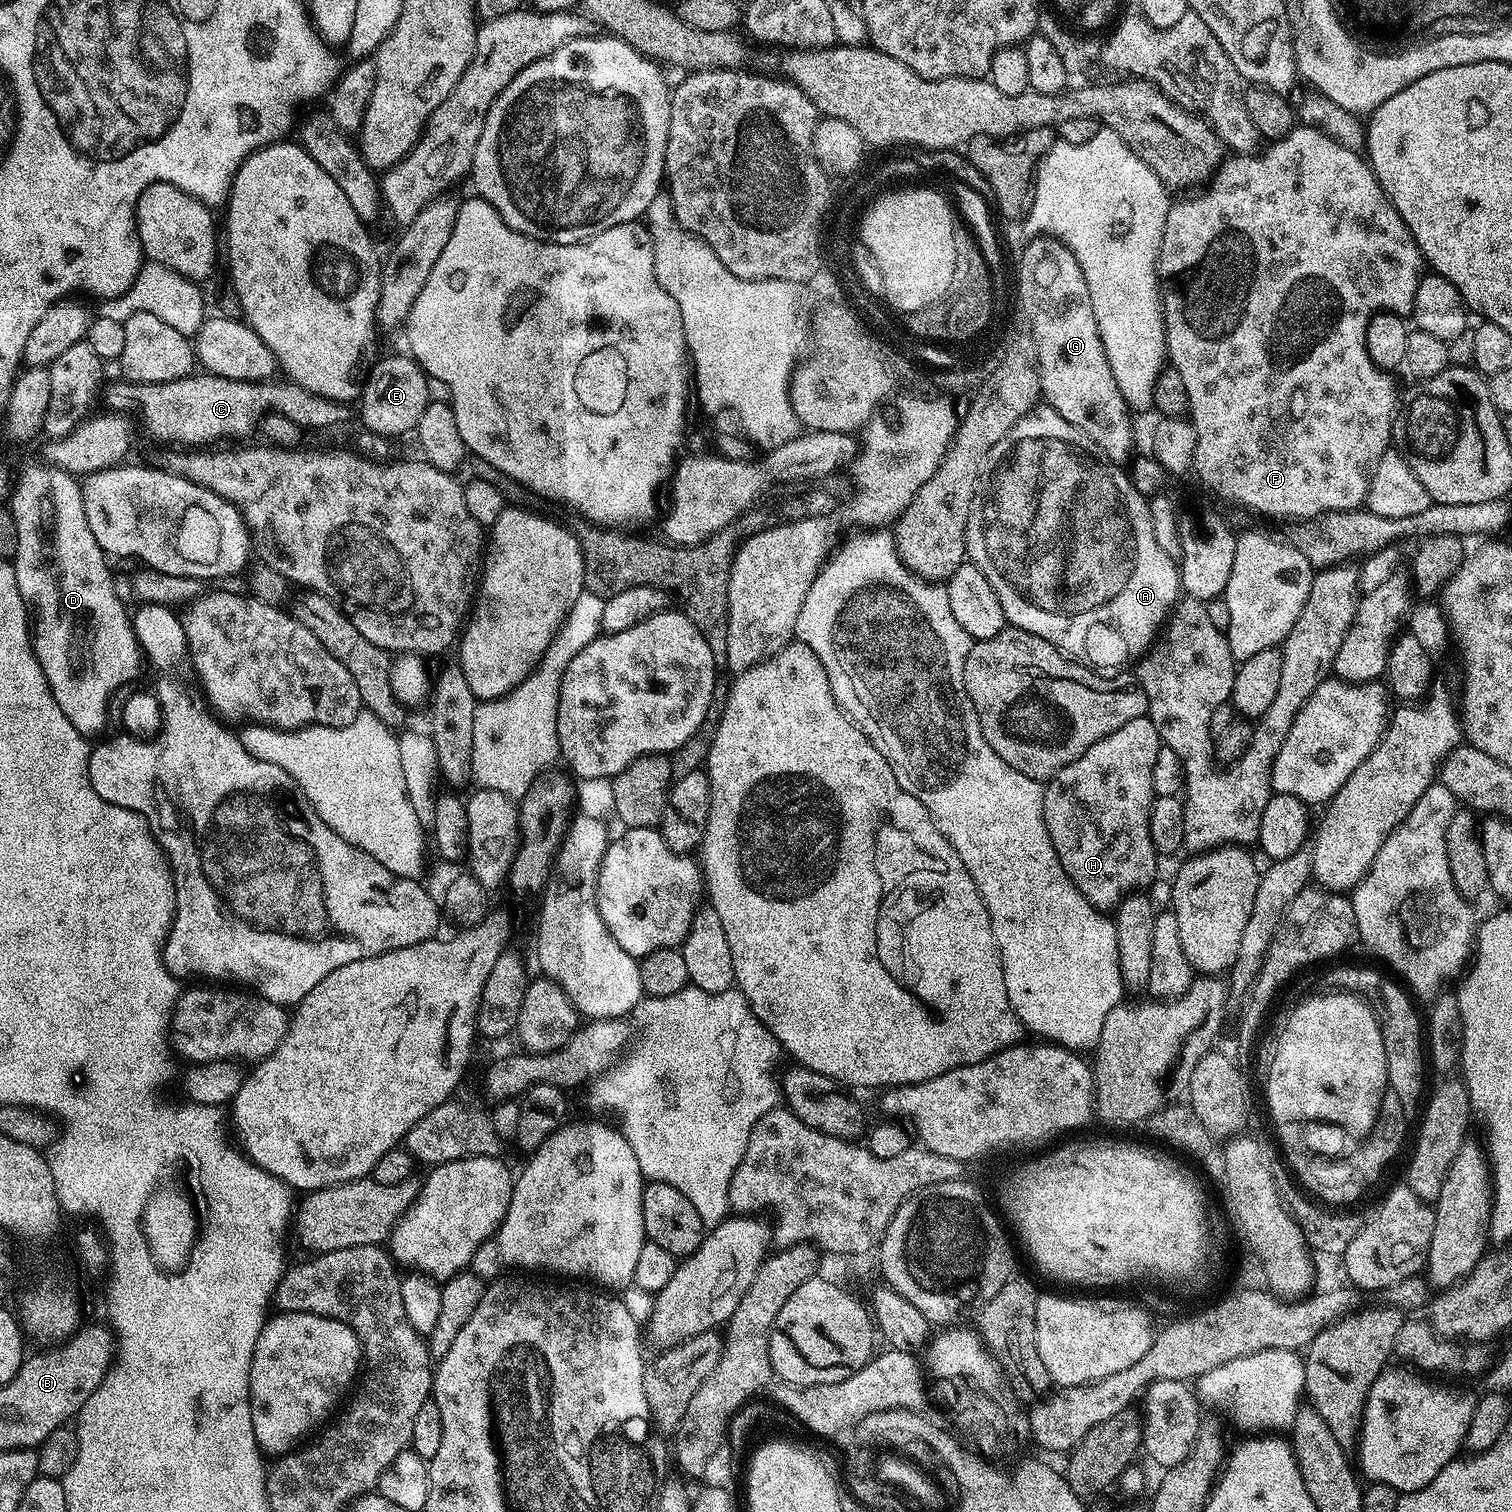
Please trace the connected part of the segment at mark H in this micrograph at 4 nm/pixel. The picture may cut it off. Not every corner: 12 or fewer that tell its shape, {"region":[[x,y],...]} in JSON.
{"region":[[1148,715],[1044,784],[1044,825],[1086,902],[1156,876]]}

